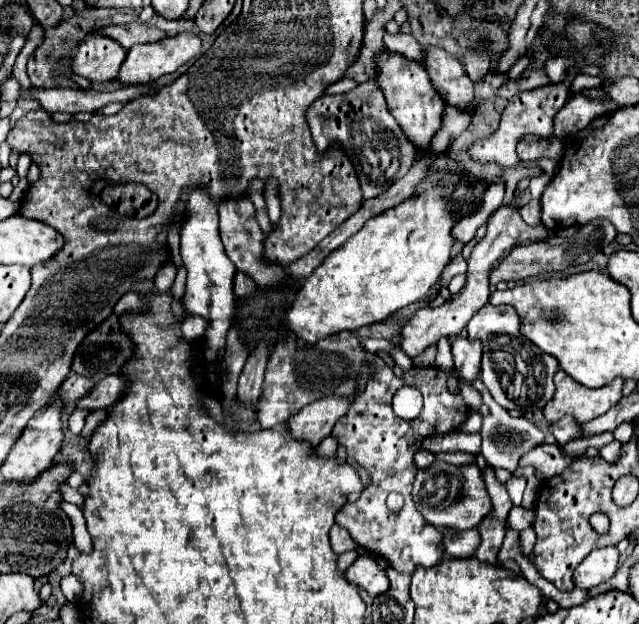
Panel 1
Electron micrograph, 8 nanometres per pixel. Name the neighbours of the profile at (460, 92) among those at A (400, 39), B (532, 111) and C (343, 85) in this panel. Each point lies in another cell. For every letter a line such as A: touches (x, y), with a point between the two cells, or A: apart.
A: touches (423, 55)
B: apart
C: apart

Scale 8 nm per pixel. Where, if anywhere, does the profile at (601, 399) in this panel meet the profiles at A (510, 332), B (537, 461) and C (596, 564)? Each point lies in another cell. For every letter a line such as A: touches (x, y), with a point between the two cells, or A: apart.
A: touches (554, 388)
B: apart
C: apart

